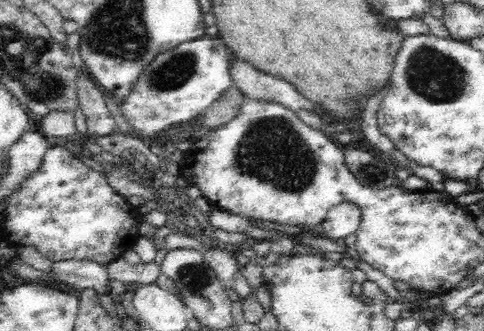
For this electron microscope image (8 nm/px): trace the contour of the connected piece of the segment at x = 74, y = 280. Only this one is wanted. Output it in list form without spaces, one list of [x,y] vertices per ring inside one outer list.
[[[57,261],[53,263],[53,277],[59,283],[65,283],[65,287],[73,287],[77,291],[95,291],[95,293],[107,293],[111,285],[111,273],[109,263],[97,263],[97,261]]]

